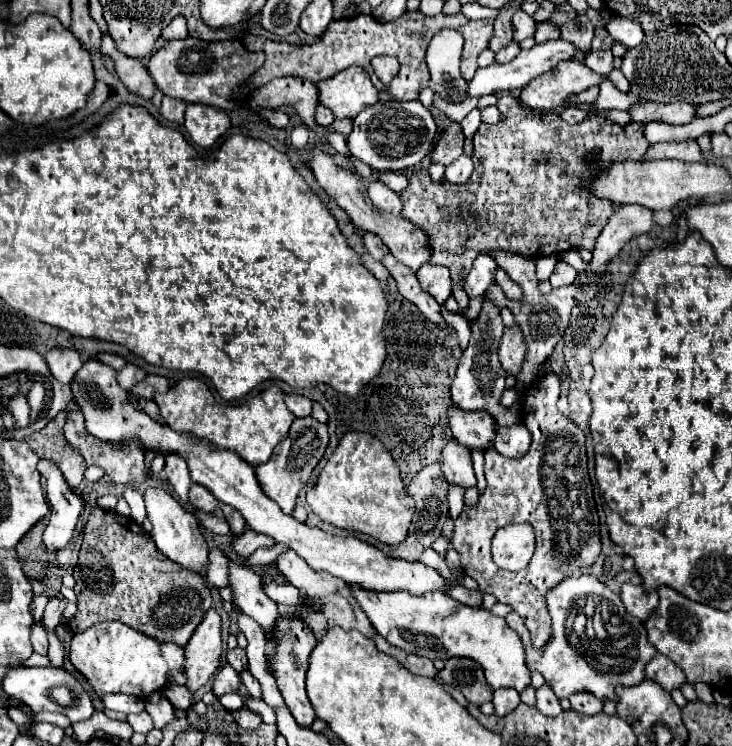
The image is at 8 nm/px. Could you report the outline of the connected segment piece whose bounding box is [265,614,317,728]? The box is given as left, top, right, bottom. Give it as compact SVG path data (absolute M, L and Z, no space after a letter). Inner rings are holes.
M293 614L279 616L279 620L271 628L271 632L269 634L265 632L265 636L273 636L273 642L275 642L275 652L273 652L273 656L267 656L267 662L277 680L279 692L283 694L283 700L285 700L289 712L293 714L293 718L297 720L297 724L309 728L315 720L315 712L313 712L313 706L305 692L305 674L309 668L309 656L311 656L313 648L317 646L317 638L315 638L313 630L307 626L307 622Z

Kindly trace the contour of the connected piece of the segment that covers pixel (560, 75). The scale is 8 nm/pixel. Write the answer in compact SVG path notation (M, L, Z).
M565 60L565 62L561 62L561 64L555 68L555 72L549 72L549 74L545 74L545 76L541 76L541 78L533 78L533 80L521 90L521 102L523 102L525 106L533 108L533 110L553 112L557 106L563 106L571 96L575 96L575 94L579 94L579 92L591 88L591 86L599 86L603 80L611 80L613 86L615 86L617 90L621 90L621 92L627 92L627 90L629 90L629 82L625 80L623 72L617 70L617 68L603 76L603 74L593 72L591 68L587 68L587 66L585 66L583 62L579 62L579 60Z

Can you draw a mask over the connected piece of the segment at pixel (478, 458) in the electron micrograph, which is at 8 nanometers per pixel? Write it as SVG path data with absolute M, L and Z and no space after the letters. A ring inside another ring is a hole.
M474 449L471 451L471 456L473 461L473 469L477 479L477 486L479 486L479 492L483 492L483 488L485 488L483 451L480 449Z

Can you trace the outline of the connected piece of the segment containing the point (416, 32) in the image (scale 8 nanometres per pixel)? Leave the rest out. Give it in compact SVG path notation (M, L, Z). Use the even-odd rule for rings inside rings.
M417 10L417 12L405 12L395 22L381 22L373 14L359 12L351 18L331 22L329 28L323 32L323 36L313 44L293 46L287 42L275 42L275 40L255 36L255 34L245 34L243 44L247 50L263 50L267 54L267 60L261 66L261 72L257 72L257 76L253 76L253 88L259 88L259 86L271 82L273 78L281 78L281 76L303 76L313 82L321 82L349 66L361 66L369 72L375 88L379 88L379 92L387 92L389 98L395 102L395 100L417 100L421 90L427 88L429 68L425 64L425 50L427 50L431 38L443 28L453 28L453 30L461 32L461 36L465 38L463 56L461 56L461 74L463 74L463 78L471 80L477 70L477 56L489 48L489 42L493 38L493 20L491 18L471 20L471 18L463 16L461 12L453 14L453 16L445 16L445 14L425 16L423 12ZM381 54L395 56L401 64L399 74L387 86L375 76L375 72L369 64L373 56L381 56Z

